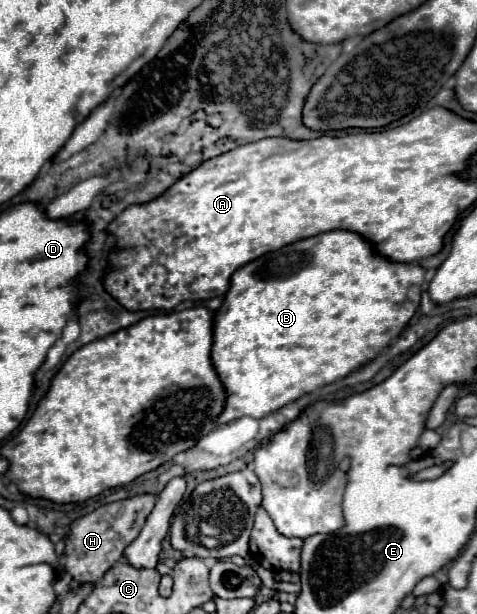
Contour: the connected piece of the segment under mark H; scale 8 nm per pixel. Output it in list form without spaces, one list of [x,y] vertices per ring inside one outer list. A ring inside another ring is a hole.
[[[137,495],[125,501],[101,505],[93,513],[87,513],[85,517],[73,521],[67,533],[69,543],[65,545],[67,561],[63,565],[63,571],[69,573],[79,585],[97,583],[103,573],[123,557],[123,549],[139,535],[145,517],[155,507],[155,499],[155,495]]]

